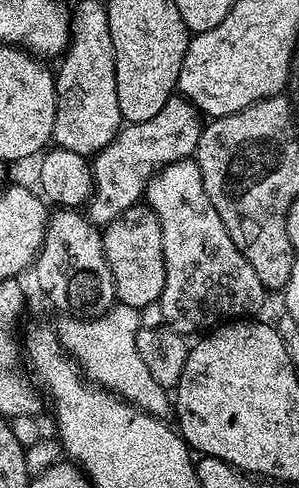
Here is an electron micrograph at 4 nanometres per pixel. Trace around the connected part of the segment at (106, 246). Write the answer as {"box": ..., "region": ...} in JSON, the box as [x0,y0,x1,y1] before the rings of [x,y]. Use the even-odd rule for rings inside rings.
{"box":[102,203,165,310],"region":[[[146,203],[134,204],[102,229],[103,250],[113,276],[115,299],[140,310],[158,305],[165,286],[165,258],[161,246],[161,224]]]}

